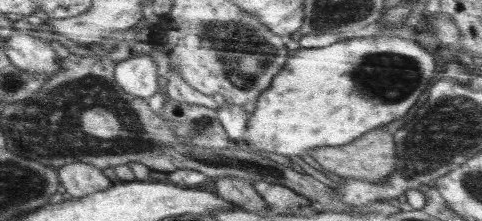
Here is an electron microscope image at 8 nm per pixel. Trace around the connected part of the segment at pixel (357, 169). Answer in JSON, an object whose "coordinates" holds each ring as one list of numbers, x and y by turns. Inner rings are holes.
{"coordinates":[[371,130,347,146,321,146,321,148,311,149,309,154,325,170,345,178,365,179,377,184,383,183,387,175,395,171,395,161,397,161,395,140,389,132,383,130]]}

